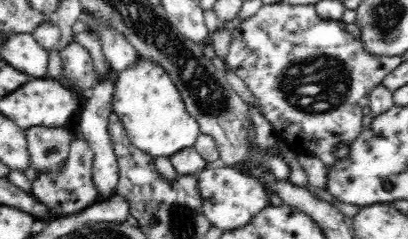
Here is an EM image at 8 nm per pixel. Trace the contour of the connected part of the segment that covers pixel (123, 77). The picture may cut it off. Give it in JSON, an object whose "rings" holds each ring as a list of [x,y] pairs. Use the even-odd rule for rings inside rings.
{"rings":[[[144,57],[117,73],[112,98],[113,112],[122,121],[130,142],[147,155],[168,157],[180,150],[193,147],[200,136],[199,124],[188,111],[178,87],[166,69]]]}

